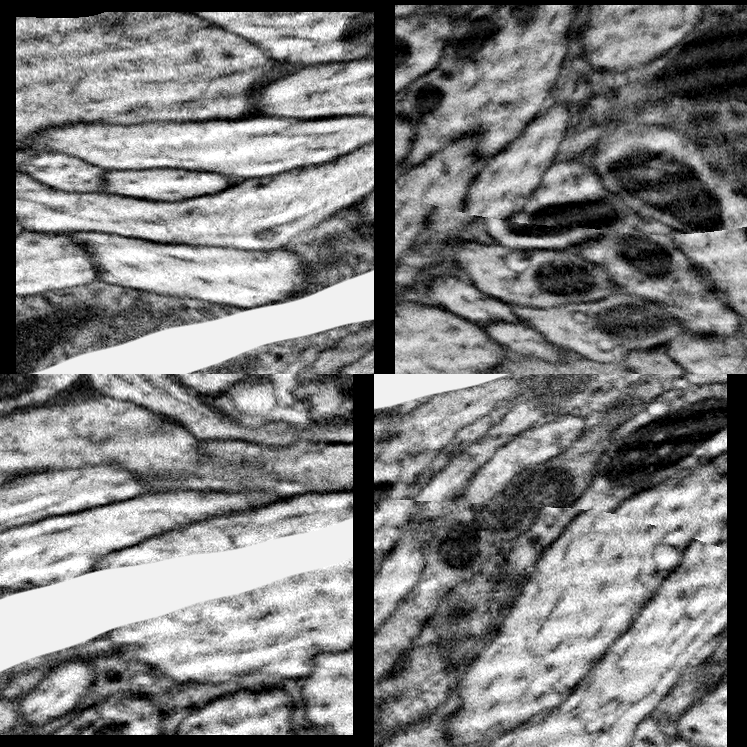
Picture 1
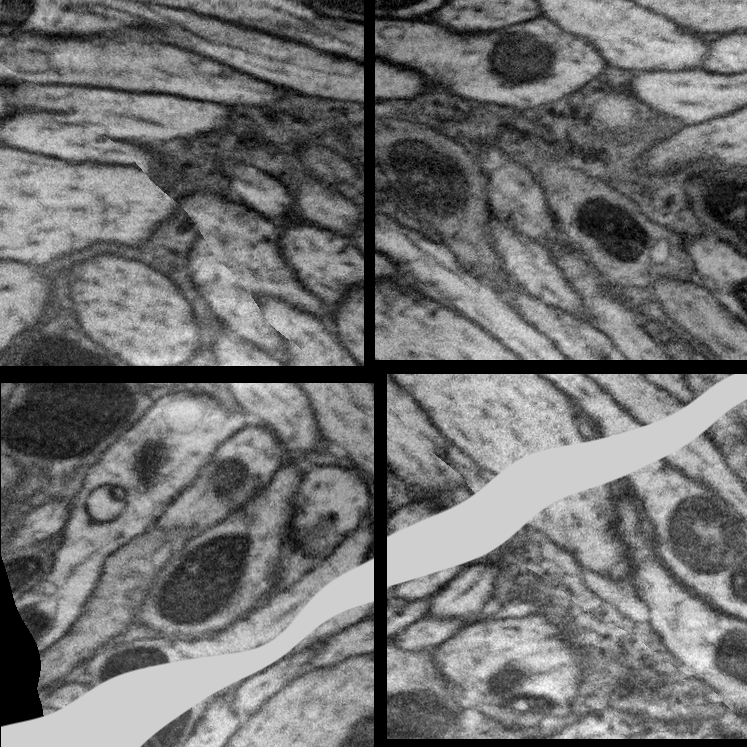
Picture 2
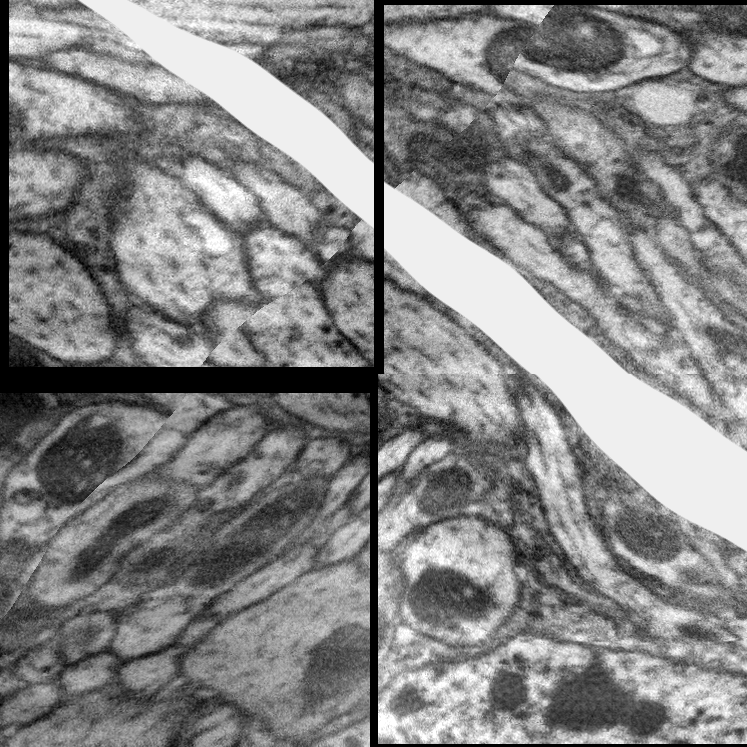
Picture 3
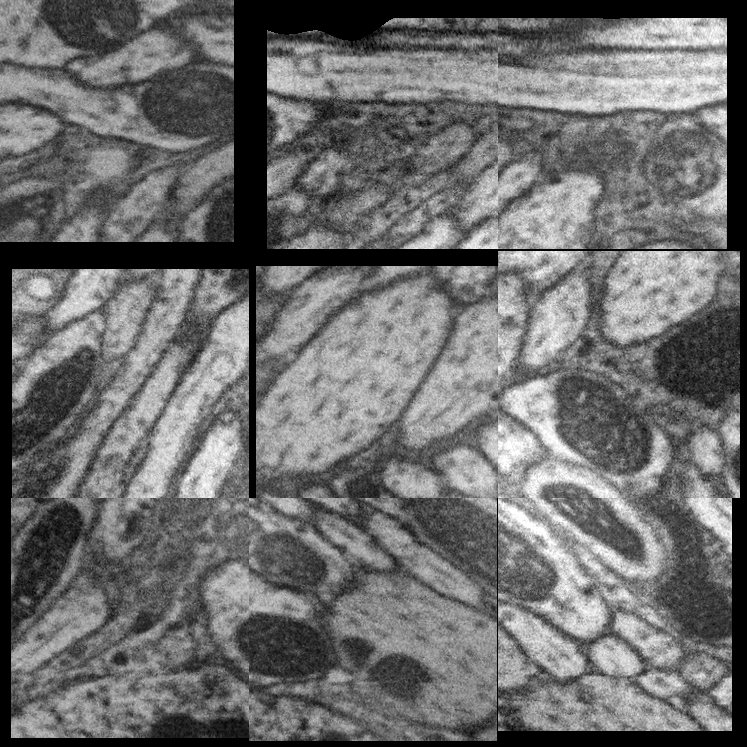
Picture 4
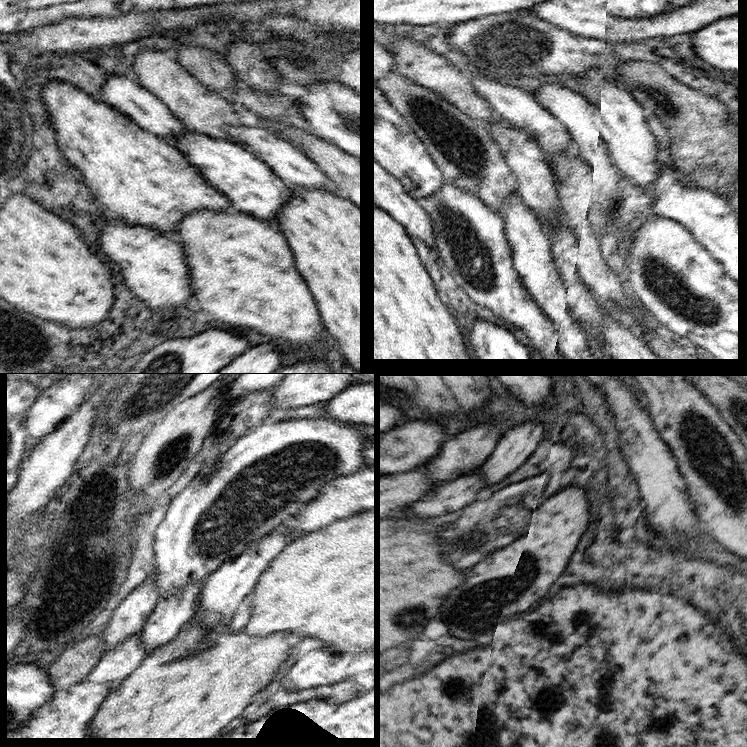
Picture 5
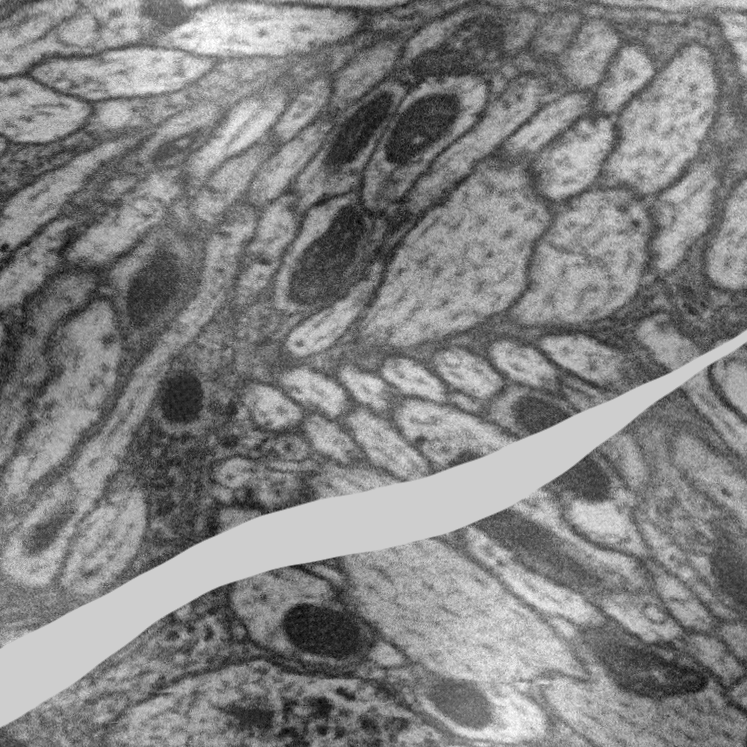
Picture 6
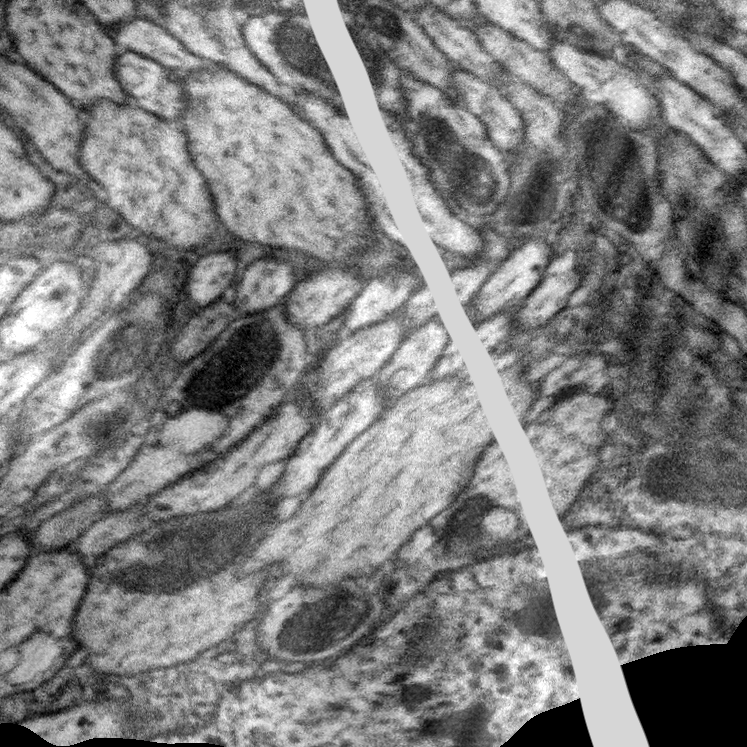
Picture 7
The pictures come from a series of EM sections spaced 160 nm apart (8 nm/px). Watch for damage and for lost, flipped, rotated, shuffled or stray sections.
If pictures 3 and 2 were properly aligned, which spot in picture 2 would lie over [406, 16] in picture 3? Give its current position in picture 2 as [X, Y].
[386, 28]

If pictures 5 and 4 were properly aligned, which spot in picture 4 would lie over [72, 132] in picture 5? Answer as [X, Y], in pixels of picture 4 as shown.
[606, 178]

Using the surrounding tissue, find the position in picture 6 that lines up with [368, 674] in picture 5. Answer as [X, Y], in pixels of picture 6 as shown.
[483, 731]

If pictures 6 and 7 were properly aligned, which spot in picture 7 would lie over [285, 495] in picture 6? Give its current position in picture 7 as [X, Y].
[469, 433]

